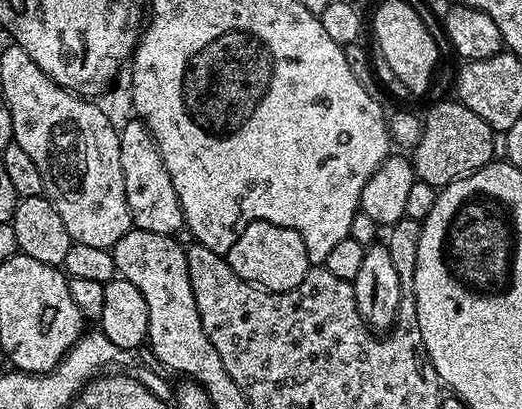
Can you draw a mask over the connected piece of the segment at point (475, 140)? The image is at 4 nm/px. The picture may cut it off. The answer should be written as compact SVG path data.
M456 101L437 103L429 112L424 112L423 133L411 151L413 172L427 185L438 189L445 187L451 181L462 179L472 171L494 162L493 138L493 128L483 121L483 117L471 113L471 109Z

